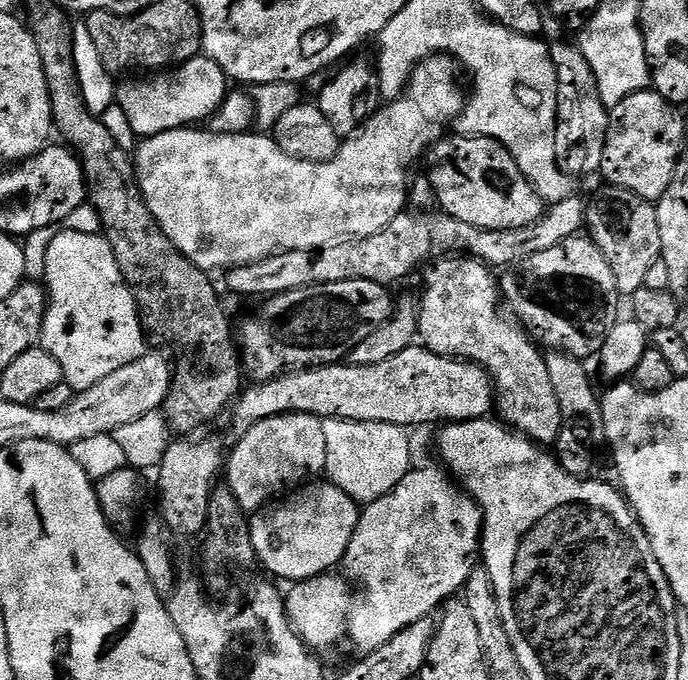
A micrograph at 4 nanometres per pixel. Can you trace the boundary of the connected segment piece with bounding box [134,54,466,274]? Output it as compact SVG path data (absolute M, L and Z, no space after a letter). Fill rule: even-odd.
M447 54L428 56L421 60L412 69L408 78L408 86L401 92L399 98L377 108L375 114L364 123L364 127L356 135L347 137L341 143L336 156L326 162L312 162L294 158L290 154L286 154L286 150L278 147L275 139L268 134L255 134L256 136L252 136L251 131L235 132L234 134L213 132L211 130L203 132L203 127L189 126L175 128L157 136L145 136L139 141L140 145L137 146L136 152L134 151L136 180L140 183L140 189L146 198L146 206L150 206L154 218L160 223L164 233L174 242L174 246L187 260L194 262L194 266L204 269L209 274L215 273L215 268L222 268L222 270L235 269L237 266L258 264L261 260L266 260L269 256L277 254L312 252L313 250L327 248L329 244L343 241L345 238L373 236L384 231L386 226L390 226L390 222L394 222L394 218L398 213L405 211L407 204L404 203L408 200L408 167L423 152L425 155L437 140L444 139L450 125L464 111L466 88L465 85L464 88L460 85L460 76L462 77L462 72L457 61Z

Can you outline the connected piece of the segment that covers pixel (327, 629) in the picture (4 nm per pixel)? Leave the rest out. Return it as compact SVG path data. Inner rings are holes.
M325 574L309 580L297 580L289 587L292 589L286 592L284 605L293 630L317 653L334 647L340 639L348 636L348 616L354 603L354 588L343 575L336 575Z

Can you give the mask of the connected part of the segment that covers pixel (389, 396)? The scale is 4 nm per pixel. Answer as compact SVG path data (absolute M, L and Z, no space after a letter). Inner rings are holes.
M413 346L402 350L402 354L394 354L394 358L386 358L386 362L378 362L374 366L358 366L351 362L341 362L339 364L325 364L322 368L307 368L301 372L290 372L286 376L279 376L273 380L256 382L251 385L253 388L245 387L240 395L236 397L231 409L232 428L236 431L237 437L244 436L254 426L258 426L258 422L262 422L266 418L274 418L282 414L310 414L311 416L319 416L321 420L361 420L362 422L382 422L383 424L396 424L399 428L405 430L413 430L419 424L436 424L443 425L445 422L459 422L462 420L482 420L485 419L493 411L494 408L494 389L492 380L488 377L488 372L479 364L471 364L469 360L458 360L450 356L439 356L434 354L426 347Z

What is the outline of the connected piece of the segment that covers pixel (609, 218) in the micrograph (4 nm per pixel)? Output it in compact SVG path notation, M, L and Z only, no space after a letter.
M604 186L593 200L586 204L586 232L593 242L606 254L606 262L614 270L614 282L618 282L621 297L631 298L644 287L650 266L660 259L658 238L658 214L653 201L638 198L625 188Z

